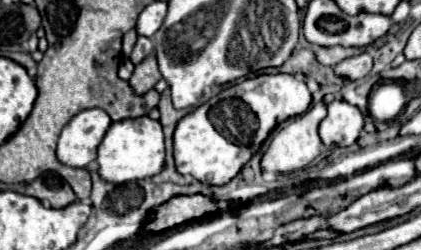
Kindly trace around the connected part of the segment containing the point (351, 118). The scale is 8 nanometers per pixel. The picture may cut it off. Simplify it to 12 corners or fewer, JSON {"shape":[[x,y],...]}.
{"shape":[[347,101],[329,103],[319,125],[327,147],[347,147],[363,129],[361,111]]}

